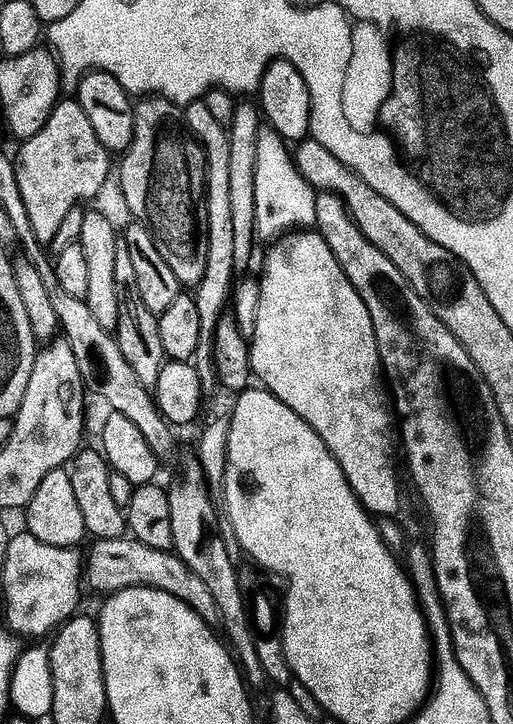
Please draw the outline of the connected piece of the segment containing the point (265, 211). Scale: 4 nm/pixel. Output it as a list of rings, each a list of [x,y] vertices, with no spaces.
[[[261,127],[257,134],[257,166],[254,170],[254,210],[256,235],[262,241],[275,242],[289,230],[312,230],[316,227],[317,189],[306,182],[296,169],[289,145],[273,128]]]

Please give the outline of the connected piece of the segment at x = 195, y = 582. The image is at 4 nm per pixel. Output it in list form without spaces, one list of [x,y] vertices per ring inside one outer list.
[[[131,538],[96,540],[92,545],[92,553],[88,552],[86,556],[86,584],[89,589],[92,587],[96,592],[111,594],[125,592],[128,588],[157,588],[159,592],[186,602],[186,606],[190,606],[190,610],[194,610],[194,614],[202,617],[213,630],[221,627],[218,602],[214,602],[206,582],[202,582],[202,578],[198,578],[198,574],[194,574],[194,570],[190,570],[175,551],[154,550]]]

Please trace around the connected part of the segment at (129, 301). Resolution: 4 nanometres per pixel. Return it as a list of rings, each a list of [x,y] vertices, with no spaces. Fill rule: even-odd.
[[[124,240],[117,241],[117,252],[114,262],[114,282],[117,287],[119,302],[119,326],[114,336],[119,348],[136,374],[142,387],[154,390],[158,376],[166,363],[164,347],[162,346],[159,317],[148,310],[138,293],[138,276],[135,273],[134,262],[131,261],[129,247]]]

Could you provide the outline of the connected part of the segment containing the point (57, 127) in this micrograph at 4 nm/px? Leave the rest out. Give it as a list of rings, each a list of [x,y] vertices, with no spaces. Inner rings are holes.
[[[61,99],[50,114],[46,126],[34,138],[19,145],[20,157],[14,163],[21,191],[26,204],[30,226],[40,245],[51,245],[58,228],[79,204],[79,200],[95,201],[102,188],[108,168],[110,153],[99,142],[86,110],[75,99]]]

